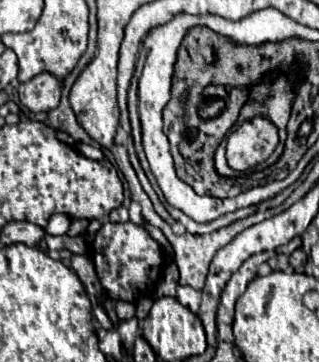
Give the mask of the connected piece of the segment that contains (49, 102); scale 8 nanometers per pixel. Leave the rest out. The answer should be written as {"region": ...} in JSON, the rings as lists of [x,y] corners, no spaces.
{"region":[[[40,73],[28,83],[18,85],[20,101],[34,113],[56,109],[60,103],[60,83],[50,73]]]}

